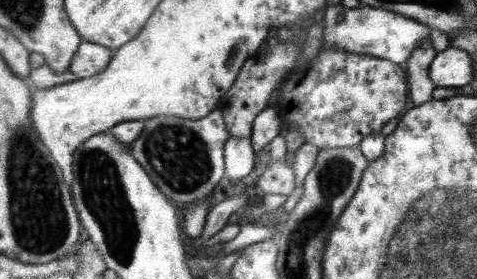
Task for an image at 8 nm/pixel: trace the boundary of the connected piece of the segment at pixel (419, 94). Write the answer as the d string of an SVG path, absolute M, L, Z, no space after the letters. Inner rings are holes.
M430 38L421 40L419 46L411 52L407 59L408 96L415 106L427 102L433 96L436 86L429 78L429 64L435 58L436 52Z

